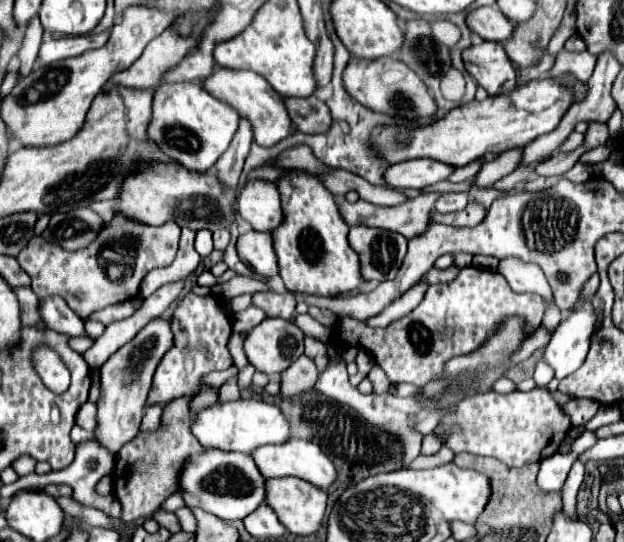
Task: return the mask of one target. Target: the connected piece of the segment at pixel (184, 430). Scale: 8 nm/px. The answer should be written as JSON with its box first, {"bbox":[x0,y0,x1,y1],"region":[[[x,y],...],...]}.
{"bbox":[114,396,204,522],"region":[[[182,396],[168,402],[168,406],[162,412],[160,428],[154,432],[140,432],[132,442],[128,442],[122,448],[122,458],[118,454],[116,470],[114,470],[118,480],[114,484],[114,492],[122,504],[124,522],[150,516],[152,512],[156,512],[160,504],[166,500],[166,496],[170,496],[176,490],[176,480],[182,462],[196,452],[204,452],[200,442],[190,432],[190,424],[192,424],[190,408],[188,408],[190,400],[192,396]]]}

